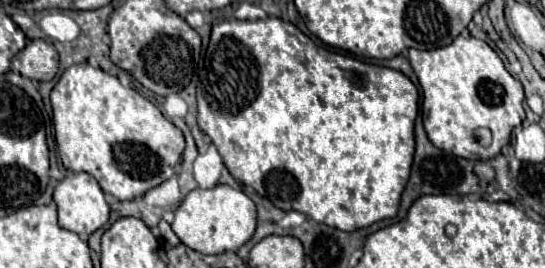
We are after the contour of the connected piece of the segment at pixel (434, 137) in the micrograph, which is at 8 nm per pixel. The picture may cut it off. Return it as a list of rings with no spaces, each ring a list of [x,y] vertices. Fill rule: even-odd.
[[[458,36],[450,46],[444,48],[424,50],[424,52],[410,48],[408,60],[422,86],[422,122],[430,142],[434,142],[434,146],[438,146],[440,150],[446,150],[454,156],[468,160],[490,160],[496,154],[500,154],[502,146],[510,142],[512,128],[522,124],[522,120],[526,118],[524,88],[516,78],[508,74],[500,56],[484,40],[476,40],[474,36]],[[476,128],[488,128],[492,132],[490,146],[482,146],[478,142]]]

